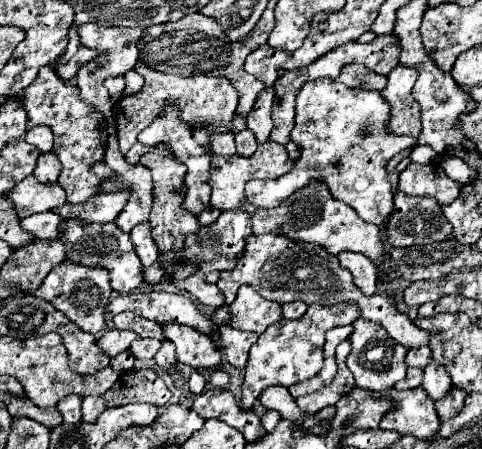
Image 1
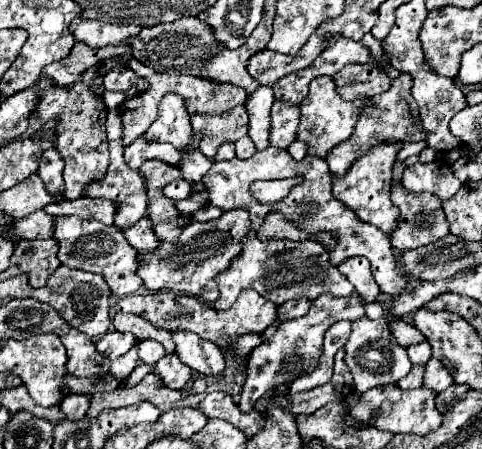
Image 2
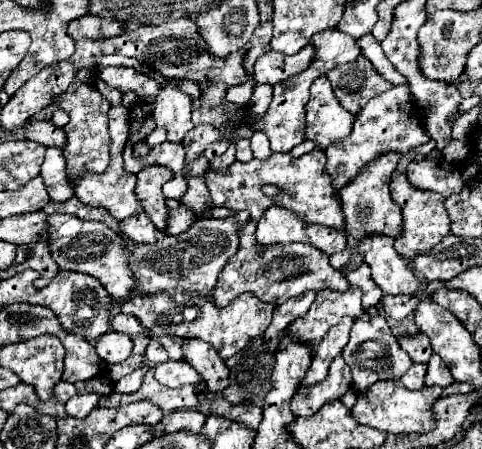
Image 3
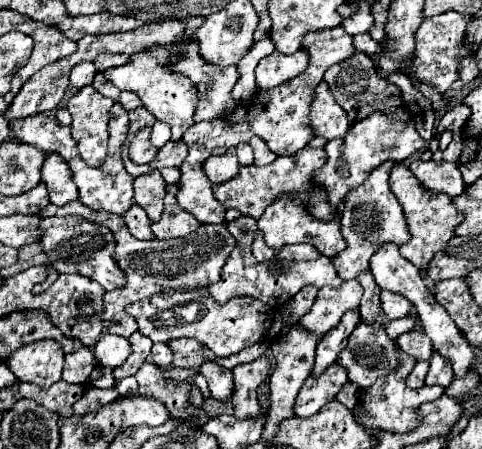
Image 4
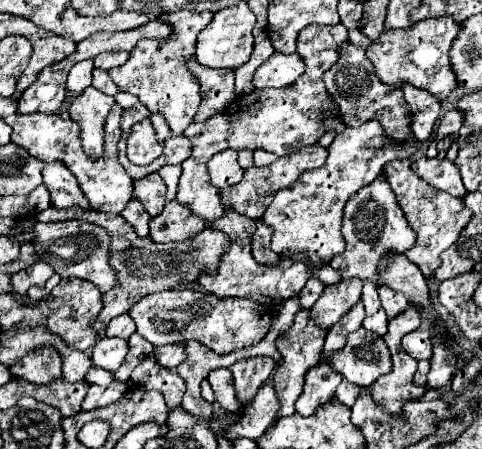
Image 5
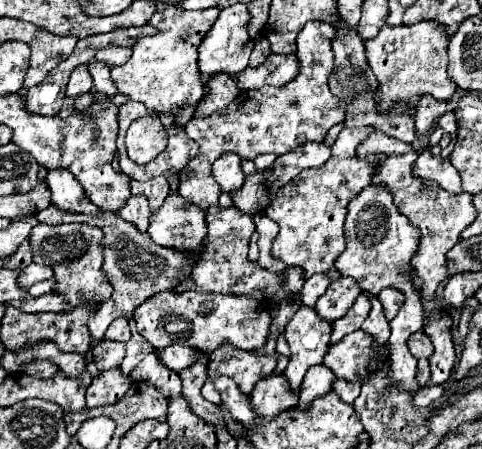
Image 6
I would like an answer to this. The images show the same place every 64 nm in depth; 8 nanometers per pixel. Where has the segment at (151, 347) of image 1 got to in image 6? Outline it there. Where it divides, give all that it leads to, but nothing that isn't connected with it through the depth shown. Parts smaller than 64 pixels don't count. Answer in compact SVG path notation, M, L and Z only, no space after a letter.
M172 344L172 346L164 348L160 354L162 354L162 364L174 372L184 370L198 360L198 352L194 348L180 346L180 344Z

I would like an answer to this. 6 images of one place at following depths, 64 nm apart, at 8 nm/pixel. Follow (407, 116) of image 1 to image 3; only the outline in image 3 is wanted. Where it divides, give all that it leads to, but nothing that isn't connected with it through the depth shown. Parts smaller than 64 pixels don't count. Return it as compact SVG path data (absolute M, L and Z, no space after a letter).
M408 84L404 86L394 86L392 90L372 98L366 108L356 116L354 126L350 136L332 142L326 148L326 174L332 180L332 188L334 194L340 192L340 188L344 188L350 180L354 180L362 168L370 162L374 162L376 158L380 158L386 152L398 152L398 154L406 154L416 146L422 146L430 140L430 136L426 134L426 130L420 126L420 118L418 118L418 110L414 104L414 98L410 96L410 88Z

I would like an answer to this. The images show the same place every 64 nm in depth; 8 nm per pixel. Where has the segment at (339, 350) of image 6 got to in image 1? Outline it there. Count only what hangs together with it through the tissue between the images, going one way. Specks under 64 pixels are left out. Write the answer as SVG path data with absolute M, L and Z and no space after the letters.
M358 318L352 322L354 332L350 336L350 344L352 344L352 352L346 358L346 366L350 368L350 372L354 374L356 386L364 388L364 390L388 390L392 388L396 382L406 378L406 348L400 346L398 342L394 342L390 338L390 334L376 322L370 322L366 318Z

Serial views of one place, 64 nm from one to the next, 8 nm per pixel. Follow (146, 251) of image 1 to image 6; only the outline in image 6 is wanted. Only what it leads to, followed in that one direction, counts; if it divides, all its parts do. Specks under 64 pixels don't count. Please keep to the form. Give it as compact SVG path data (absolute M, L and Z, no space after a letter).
M132 196L122 208L116 210L116 214L128 222L132 222L140 232L148 230L148 218L150 218L150 206L144 196Z

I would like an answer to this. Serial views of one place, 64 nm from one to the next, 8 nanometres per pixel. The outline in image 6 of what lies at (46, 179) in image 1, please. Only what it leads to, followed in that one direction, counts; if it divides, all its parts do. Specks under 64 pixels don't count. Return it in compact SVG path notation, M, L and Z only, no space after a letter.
M48 170L46 184L52 192L52 204L56 204L60 210L82 212L82 214L92 214L92 216L98 216L104 212L86 198L84 188L80 188L80 182L70 172Z

